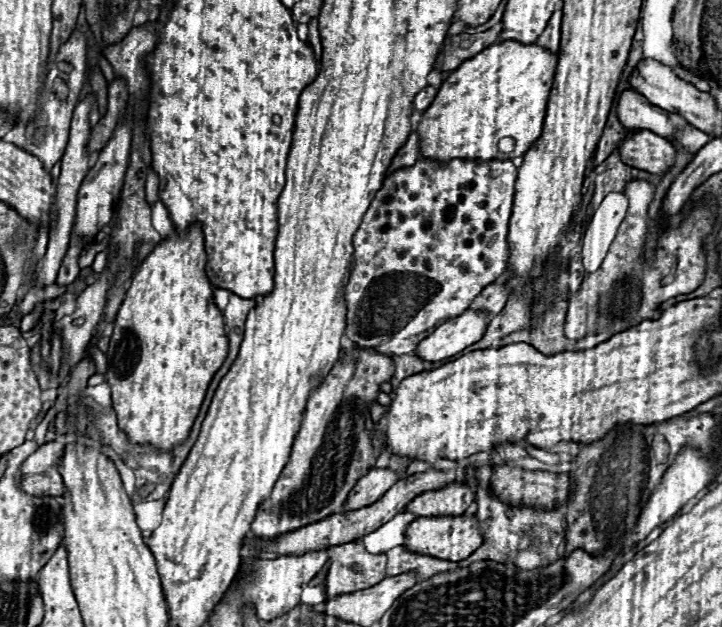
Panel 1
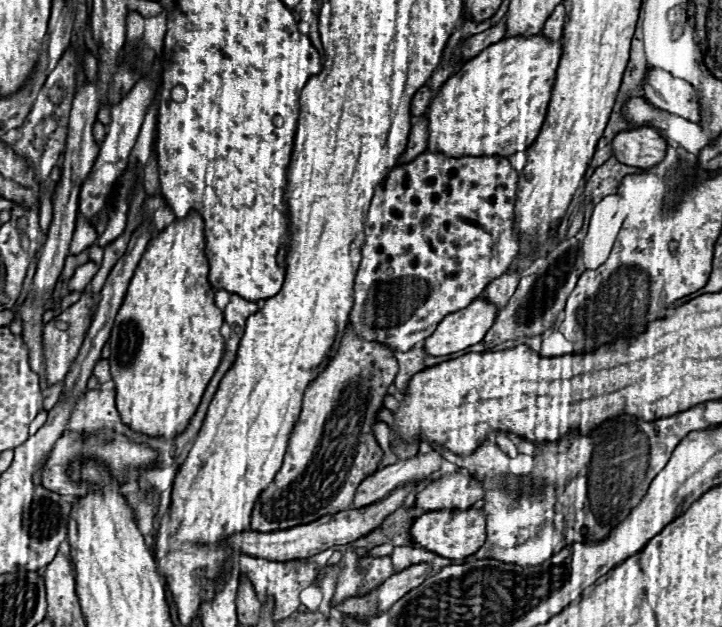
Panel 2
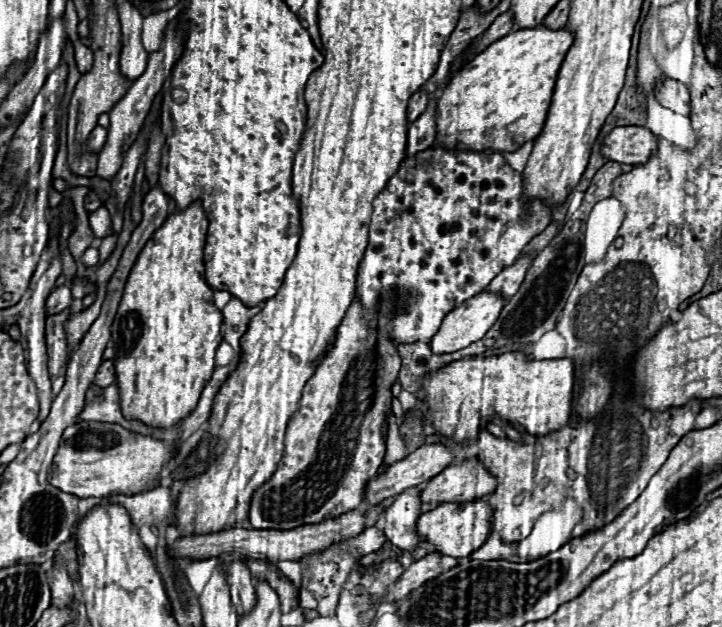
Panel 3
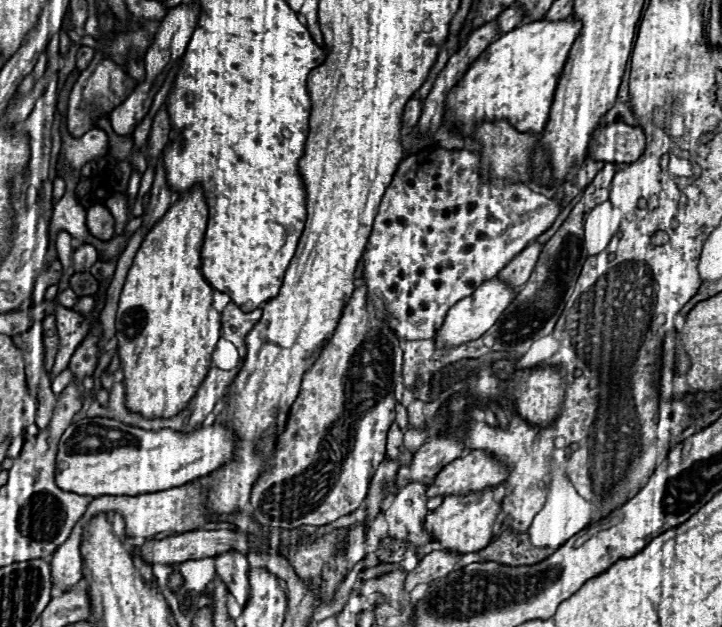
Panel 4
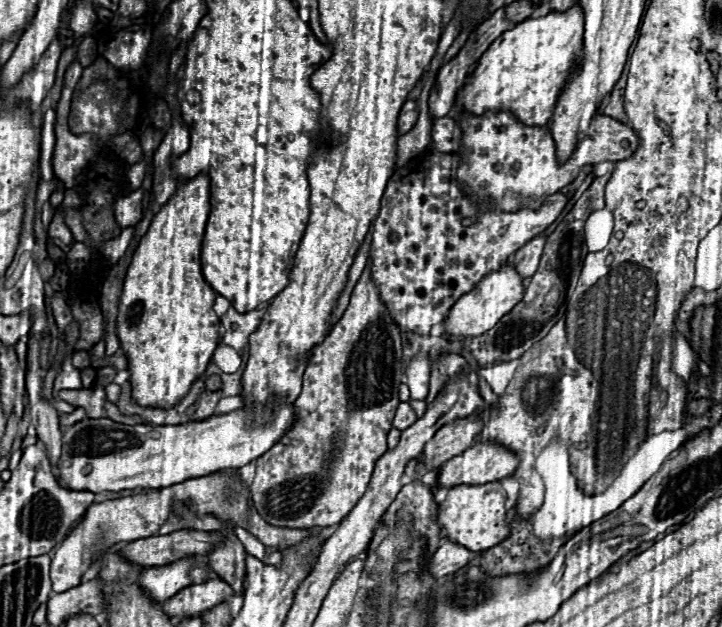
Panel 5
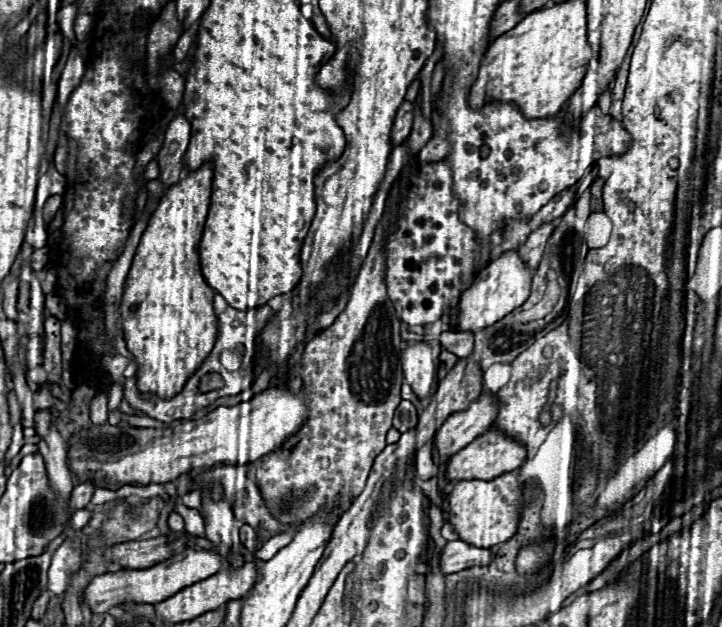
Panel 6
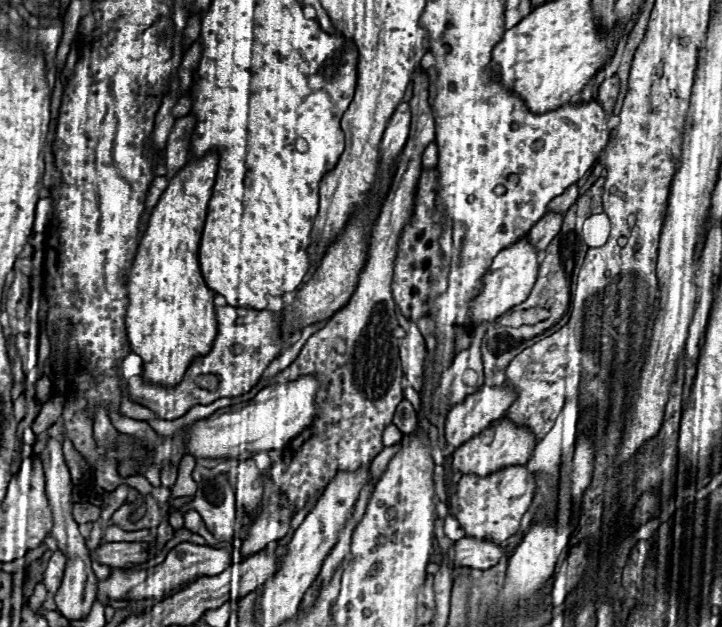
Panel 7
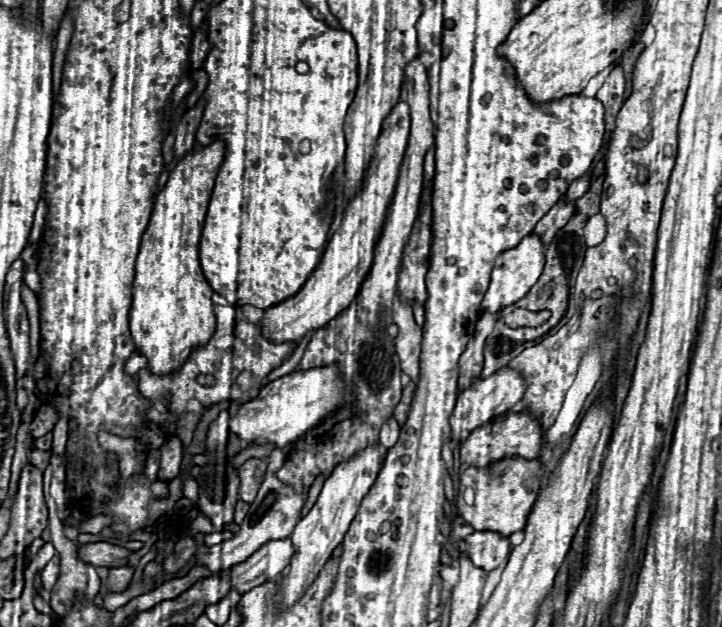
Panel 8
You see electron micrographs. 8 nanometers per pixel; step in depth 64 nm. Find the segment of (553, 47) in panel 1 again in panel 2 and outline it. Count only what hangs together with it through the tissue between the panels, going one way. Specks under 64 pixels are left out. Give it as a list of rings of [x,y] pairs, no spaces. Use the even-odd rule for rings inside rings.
[[[558,4],[556,10],[550,14],[550,18],[546,20],[544,24],[544,30],[542,30],[542,36],[544,38],[550,38],[550,40],[560,40],[562,38],[562,26],[564,26],[564,18],[566,18],[566,10],[564,10],[564,4]]]

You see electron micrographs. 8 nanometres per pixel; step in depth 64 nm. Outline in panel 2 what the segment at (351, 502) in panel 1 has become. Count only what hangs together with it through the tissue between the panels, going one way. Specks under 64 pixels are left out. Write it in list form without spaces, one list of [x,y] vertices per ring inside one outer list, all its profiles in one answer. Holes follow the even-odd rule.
[[[428,452],[428,454],[416,454],[410,460],[396,462],[392,466],[386,466],[382,470],[376,470],[368,478],[364,478],[354,494],[352,506],[370,506],[370,502],[378,502],[386,498],[392,490],[398,486],[410,484],[410,482],[420,482],[440,468],[442,456],[438,452]]]

